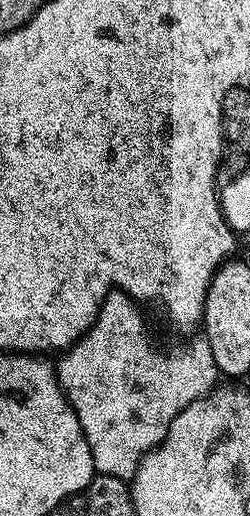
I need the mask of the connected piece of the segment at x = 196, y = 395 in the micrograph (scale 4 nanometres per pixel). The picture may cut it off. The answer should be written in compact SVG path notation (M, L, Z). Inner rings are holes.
M110 291L101 303L93 325L64 350L62 357L65 358L61 362L58 360L55 365L62 388L77 412L91 447L94 470L107 477L122 479L132 478L142 454L164 439L175 415L179 415L179 411L183 411L183 407L192 401L204 397L219 381L215 355L211 355L211 343L207 343L204 335L160 345L137 305L140 304L129 293Z

